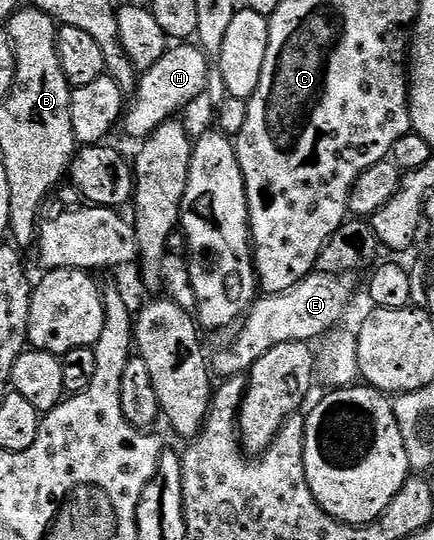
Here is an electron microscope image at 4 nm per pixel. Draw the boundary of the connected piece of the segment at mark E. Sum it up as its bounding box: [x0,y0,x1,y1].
[211,271,352,378]

